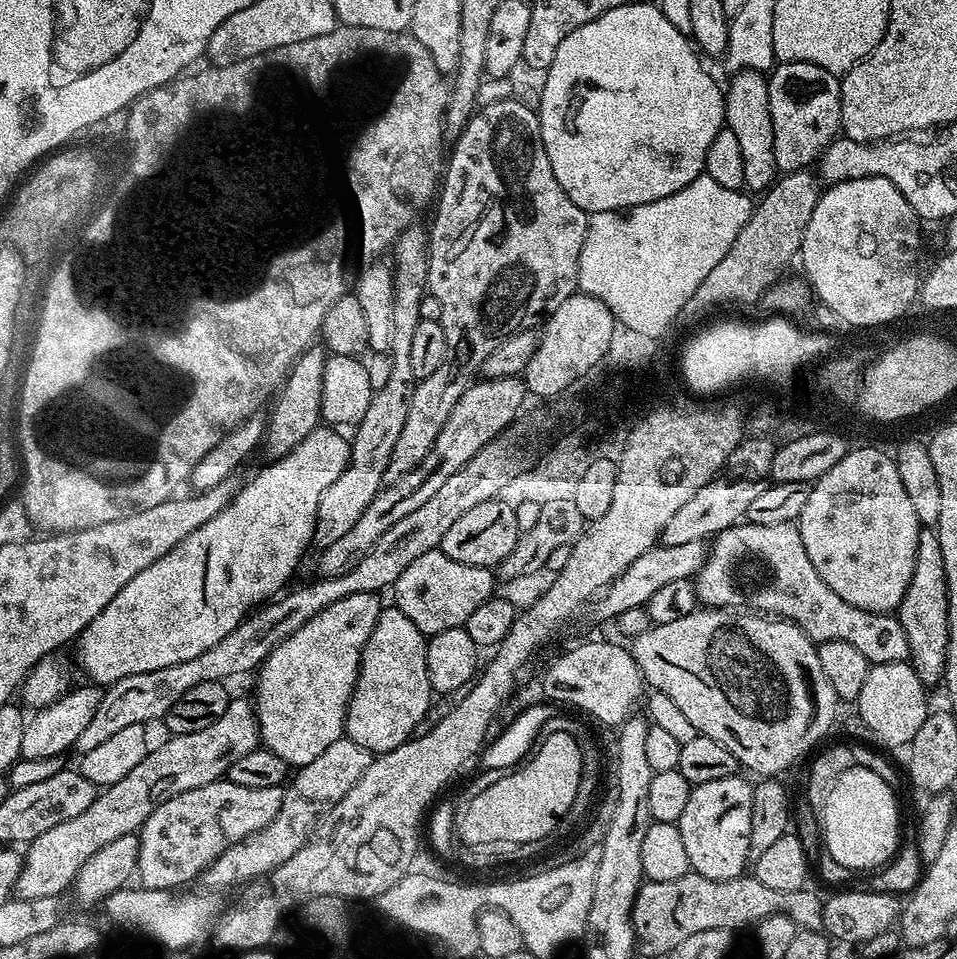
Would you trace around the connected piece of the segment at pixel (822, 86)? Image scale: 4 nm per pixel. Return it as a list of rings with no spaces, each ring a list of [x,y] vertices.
[[[780,62],[767,77],[774,122],[774,162],[781,173],[811,169],[841,131],[837,73],[806,62]]]

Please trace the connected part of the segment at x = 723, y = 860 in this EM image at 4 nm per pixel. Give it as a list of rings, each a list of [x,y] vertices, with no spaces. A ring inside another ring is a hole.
[[[737,774],[730,778],[718,778],[714,782],[702,782],[695,785],[690,794],[690,802],[686,802],[686,810],[682,810],[682,818],[678,822],[682,843],[686,845],[686,858],[690,858],[690,869],[699,876],[715,880],[729,880],[745,875],[750,864],[750,814],[752,813],[753,785],[747,784]]]

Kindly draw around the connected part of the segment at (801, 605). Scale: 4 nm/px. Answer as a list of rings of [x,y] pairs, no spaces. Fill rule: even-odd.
[[[741,522],[722,530],[711,541],[707,557],[694,577],[694,591],[697,601],[710,608],[744,609],[791,620],[816,644],[827,640],[850,642],[850,646],[858,646],[869,665],[903,664],[909,659],[906,630],[902,630],[899,615],[858,610],[858,606],[842,602],[810,562],[795,523],[762,526]]]

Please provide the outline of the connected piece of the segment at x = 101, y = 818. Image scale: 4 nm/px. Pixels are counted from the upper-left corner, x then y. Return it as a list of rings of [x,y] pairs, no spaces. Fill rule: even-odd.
[[[229,699],[226,714],[218,718],[218,722],[210,722],[206,730],[194,730],[194,734],[169,735],[160,745],[153,747],[122,778],[122,782],[114,782],[109,788],[97,791],[94,802],[78,818],[70,818],[70,822],[58,822],[58,826],[50,826],[46,834],[38,834],[31,844],[27,845],[22,859],[24,865],[18,874],[15,895],[21,900],[37,900],[38,898],[59,897],[60,892],[73,885],[78,870],[102,846],[114,842],[114,838],[131,836],[139,833],[140,827],[162,806],[162,802],[170,802],[178,794],[186,794],[186,790],[198,790],[198,786],[206,786],[210,782],[221,779],[228,767],[242,754],[255,752],[260,744],[260,727],[256,721],[256,709],[244,700]]]

